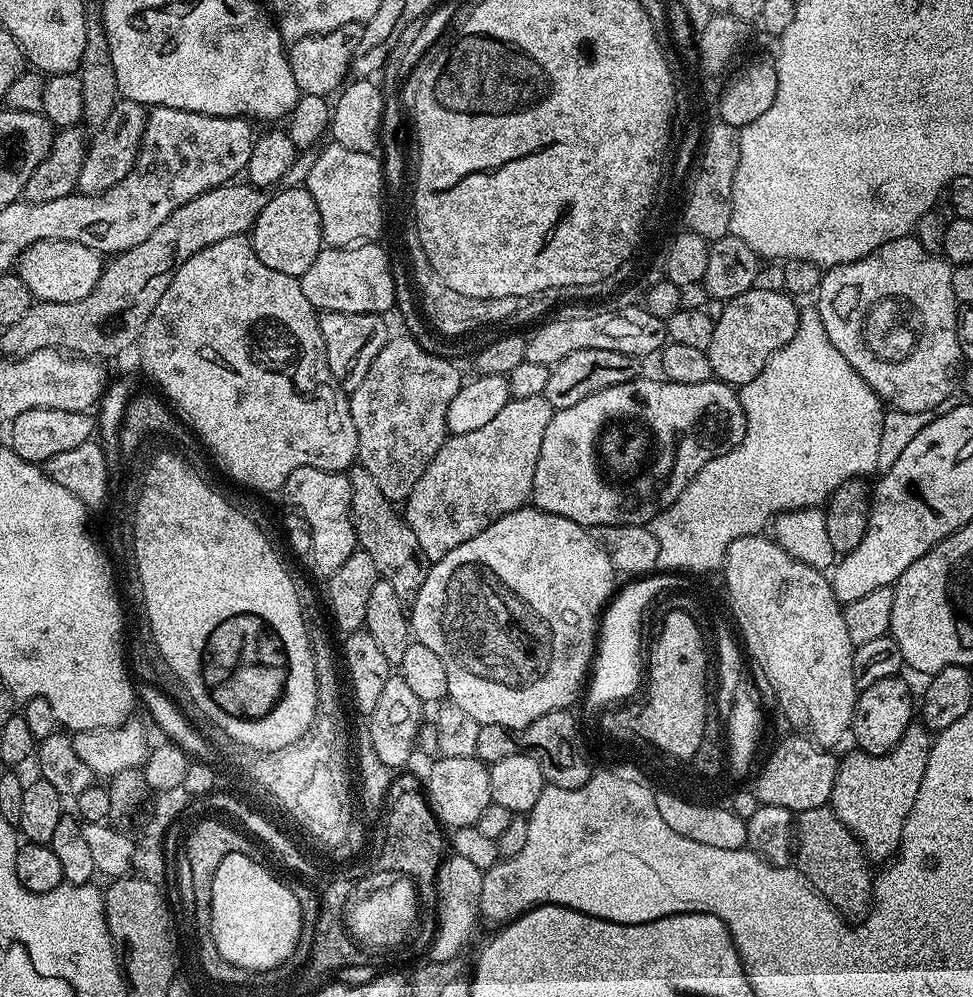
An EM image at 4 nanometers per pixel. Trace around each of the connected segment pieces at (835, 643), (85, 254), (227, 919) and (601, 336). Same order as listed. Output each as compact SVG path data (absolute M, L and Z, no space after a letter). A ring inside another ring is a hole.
M740 540L740 544L732 544L732 552L728 552L728 584L732 591L732 600L736 600L735 606L738 623L744 624L745 645L751 646L756 660L760 660L762 670L759 675L772 683L772 688L776 691L776 700L780 703L780 708L784 711L785 718L796 727L793 729L799 735L807 736L813 744L825 750L835 749L835 744L843 736L847 737L849 735L858 689L854 682L854 674L852 673L854 645L850 642L850 634L846 634L844 609L840 601L836 599L831 579L821 569L812 568L806 562L798 562L798 558L786 554L786 550L782 550L782 546L776 543L775 540L770 544L764 544L764 540Z
M43 240L34 242L34 246L30 246L20 256L18 274L37 301L78 302L78 298L86 298L86 294L98 286L104 265L101 253L90 246L82 246L82 242Z
M243 852L230 854L218 862L214 873L211 931L218 952L228 963L247 971L264 972L279 969L292 956L302 931L301 910L298 898L289 885L272 872L267 872L260 860L246 856Z
M643 306L614 310L606 313L596 310L593 316L564 316L561 320L545 319L540 329L526 340L524 358L530 362L542 362L549 366L562 362L566 354L574 354L574 350L618 350L618 354L626 354L643 358L659 353L669 343L667 323L654 314L647 312Z

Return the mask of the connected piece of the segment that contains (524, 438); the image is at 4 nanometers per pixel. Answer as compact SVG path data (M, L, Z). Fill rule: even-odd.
M543 395L511 399L487 426L482 426L482 430L449 435L402 508L404 521L410 530L414 530L414 538L418 538L418 546L425 558L432 562L446 558L450 550L462 546L462 542L470 542L470 538L482 534L486 526L531 501L534 470L538 466L538 454L542 454L542 438L546 438L546 426L550 426L553 411Z

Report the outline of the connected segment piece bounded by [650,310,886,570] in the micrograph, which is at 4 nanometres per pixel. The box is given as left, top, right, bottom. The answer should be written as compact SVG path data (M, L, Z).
M815 310L801 311L794 338L774 353L758 378L739 385L738 391L746 414L746 434L742 442L734 446L734 450L722 452L706 462L706 466L689 480L682 494L667 501L664 509L650 520L650 525L656 529L661 569L666 570L669 564L712 567L719 555L716 551L710 554L708 546L717 548L732 536L753 530L755 524L764 523L764 519L771 515L777 517L782 512L823 505L843 484L867 477L867 472L877 471L878 444L886 405L860 377L858 370L834 350L826 326L822 326L822 318Z

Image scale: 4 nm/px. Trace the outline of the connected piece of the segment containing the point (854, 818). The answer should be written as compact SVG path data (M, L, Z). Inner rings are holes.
M913 722L886 754L871 756L868 752L852 750L845 760L837 763L830 807L851 830L869 861L891 861L900 849L902 830L914 798L918 798L918 786L922 786L922 774L926 774L933 739L933 733L923 723Z

